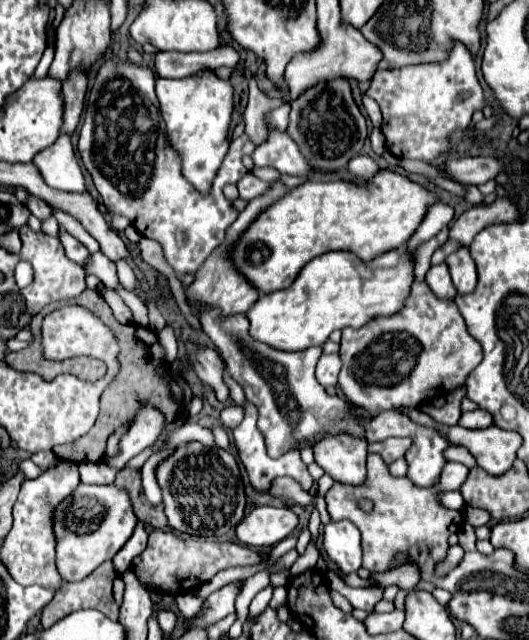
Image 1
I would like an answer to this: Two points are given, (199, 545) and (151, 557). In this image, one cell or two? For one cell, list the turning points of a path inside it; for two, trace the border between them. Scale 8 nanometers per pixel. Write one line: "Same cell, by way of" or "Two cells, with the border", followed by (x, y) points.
Same cell, by way of (150, 563)

